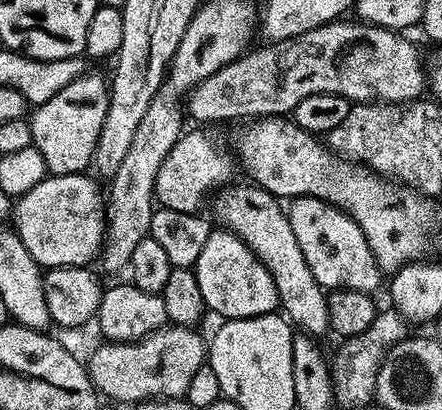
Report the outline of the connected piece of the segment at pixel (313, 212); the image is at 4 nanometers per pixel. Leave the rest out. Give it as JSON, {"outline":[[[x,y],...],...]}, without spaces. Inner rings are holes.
{"outline":[[[294,197],[288,202],[287,212],[299,251],[303,251],[303,259],[307,259],[307,267],[311,267],[311,275],[315,275],[322,289],[350,289],[376,294],[383,274],[353,216],[318,197]]]}

